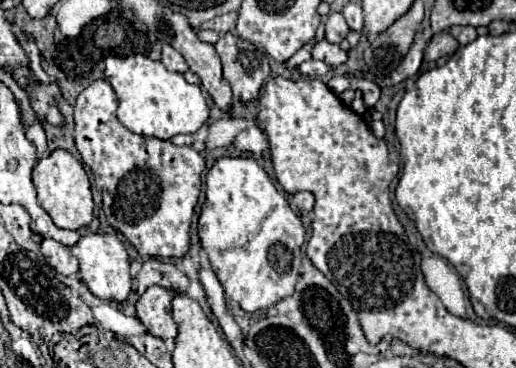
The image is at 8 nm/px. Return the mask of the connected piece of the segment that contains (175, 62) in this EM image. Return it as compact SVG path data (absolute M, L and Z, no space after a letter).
M164 44L162 46L162 64L172 70L172 72L180 72L184 74L188 70L188 64L186 60L182 58L182 54L178 50L174 50L170 44Z

